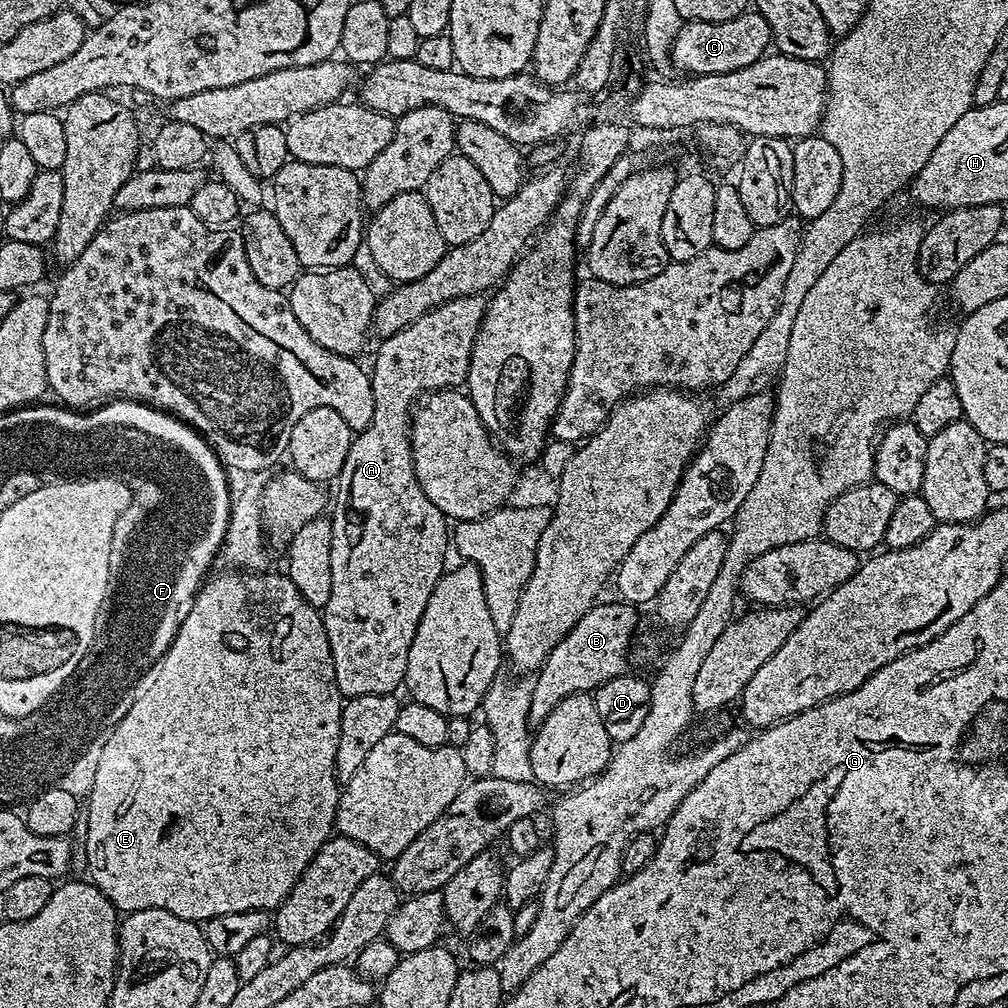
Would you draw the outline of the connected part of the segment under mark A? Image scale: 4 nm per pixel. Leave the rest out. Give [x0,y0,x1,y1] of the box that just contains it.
[322,295,486,698]

